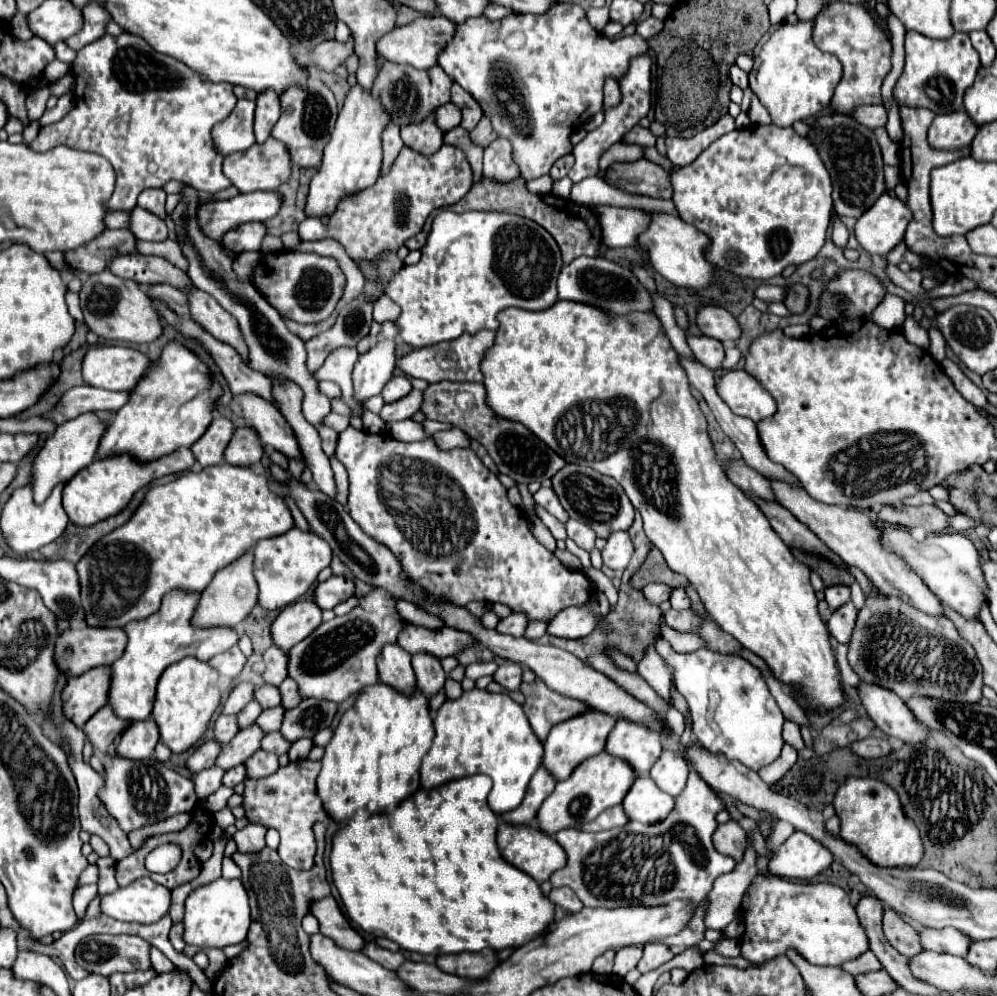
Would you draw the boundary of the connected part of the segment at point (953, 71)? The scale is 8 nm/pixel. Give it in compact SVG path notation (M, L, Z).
M907 31L905 69L893 89L893 97L897 105L925 107L931 109L935 115L959 111L963 109L963 95L967 87L973 85L979 67L981 67L979 55L975 53L967 33L955 33L947 41L935 41L923 37L921 33Z

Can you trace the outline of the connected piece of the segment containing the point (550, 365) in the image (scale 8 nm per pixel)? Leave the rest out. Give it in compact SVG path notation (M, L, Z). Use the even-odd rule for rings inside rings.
M557 301L555 305L551 305L549 309L545 311L523 311L519 307L507 307L503 311L497 313L497 319L499 319L499 329L497 329L497 337L495 337L495 345L491 347L491 351L485 355L483 363L481 363L481 371L485 375L485 387L487 387L487 403L491 405L491 409L501 415L501 417L507 417L507 419L515 419L515 421L521 421L523 425L527 425L541 441L545 441L555 453L563 453L559 451L561 445L555 437L555 423L559 421L559 417L571 407L571 405L577 405L581 401L595 401L595 399L601 399L601 401L609 401L609 399L617 399L617 397L627 397L635 403L637 411L639 411L639 419L637 419L637 425L635 425L635 431L627 433L625 439L621 441L617 453L601 459L601 461L571 461L571 463L581 463L581 465L589 465L593 467L595 471L603 473L603 475L609 475L613 479L617 479L627 497L631 499L633 507L641 513L643 517L643 523L645 523L645 533L649 537L649 541L663 553L667 565L675 571L675 573L681 573L685 575L691 585L697 589L703 605L705 605L705 611L709 613L709 617L729 635L733 635L745 649L757 653L769 667L771 671L775 673L775 677L781 681L781 683L799 683L803 685L805 689L805 697L807 701L817 707L821 713L823 711L831 711L831 709L837 709L843 701L843 687L841 687L841 677L839 677L839 669L837 669L837 663L835 663L835 655L833 655L833 649L829 645L829 631L827 631L827 625L823 623L819 611L817 611L817 597L815 597L815 591L809 583L809 567L799 563L793 553L789 551L789 547L779 539L779 535L771 529L769 521L763 517L761 509L753 505L753 499L749 499L735 483L729 481L727 473L725 473L725 467L717 461L717 455L715 455L715 449L713 449L713 443L711 443L711 437L707 433L707 419L705 415L701 413L699 409L699 403L697 399L691 395L691 389L689 389L689 381L687 381L687 373L679 361L679 355L671 349L671 341L667 341L667 335L663 333L663 325L659 321L659 317L651 311L651 313L627 313L627 317L611 317L607 311L603 309L595 309L593 305L583 305L583 303L577 303L577 301Z

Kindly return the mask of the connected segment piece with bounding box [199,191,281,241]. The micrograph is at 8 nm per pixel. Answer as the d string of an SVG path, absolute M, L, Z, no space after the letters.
M253 191L237 195L237 199L199 205L199 229L203 235L219 241L219 237L235 225L249 221L267 221L279 211L281 199L275 191Z

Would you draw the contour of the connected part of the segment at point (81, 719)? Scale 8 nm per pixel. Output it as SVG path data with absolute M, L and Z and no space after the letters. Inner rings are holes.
M95 667L79 677L67 679L67 685L61 689L61 705L67 721L83 727L107 703L109 681L109 667Z

